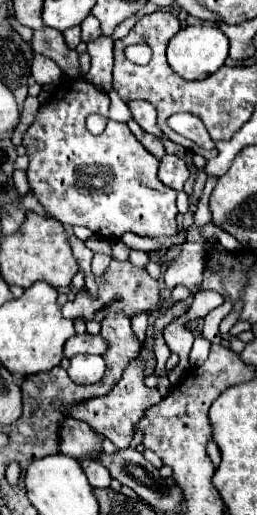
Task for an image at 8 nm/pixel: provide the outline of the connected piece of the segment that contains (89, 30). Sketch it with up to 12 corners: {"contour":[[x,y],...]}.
{"contour":[[95,16],[81,22],[81,40],[93,42],[101,36]]}

